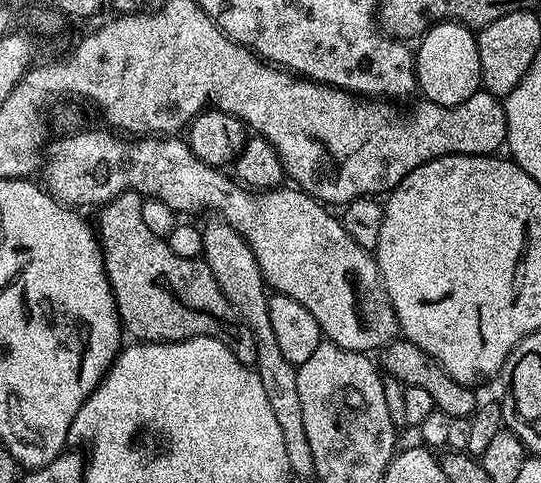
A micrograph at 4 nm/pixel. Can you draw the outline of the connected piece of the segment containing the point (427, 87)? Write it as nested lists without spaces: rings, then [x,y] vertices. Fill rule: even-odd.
[[[444,22],[434,24],[427,33],[418,41],[419,52],[414,53],[415,57],[415,79],[418,91],[426,99],[432,100],[441,106],[453,106],[465,102],[474,92],[480,91],[483,79],[481,78],[481,58],[479,57],[479,42],[476,33],[466,28],[463,24]]]

